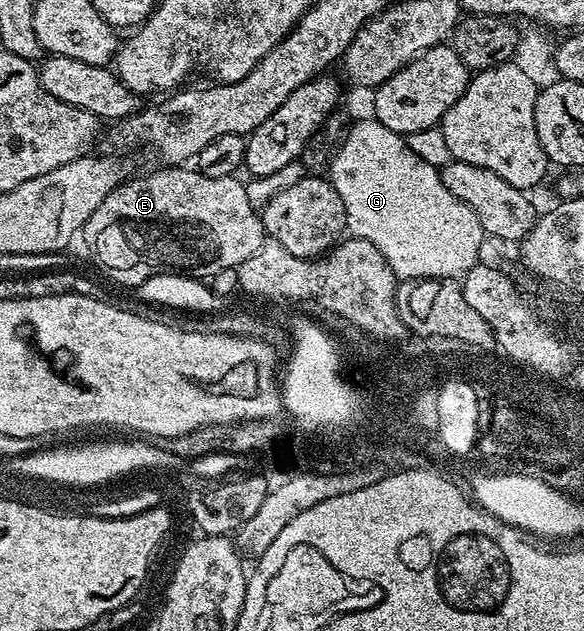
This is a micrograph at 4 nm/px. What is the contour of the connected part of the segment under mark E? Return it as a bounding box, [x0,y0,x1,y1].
[80,165,264,289]

